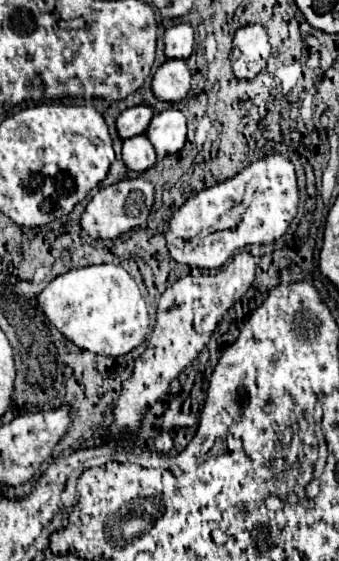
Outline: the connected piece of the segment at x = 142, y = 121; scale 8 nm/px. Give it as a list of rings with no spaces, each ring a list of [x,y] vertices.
[[[136,105],[136,107],[124,109],[116,121],[120,139],[130,139],[130,137],[142,135],[146,131],[152,115],[154,115],[152,107],[146,107],[146,105]]]

